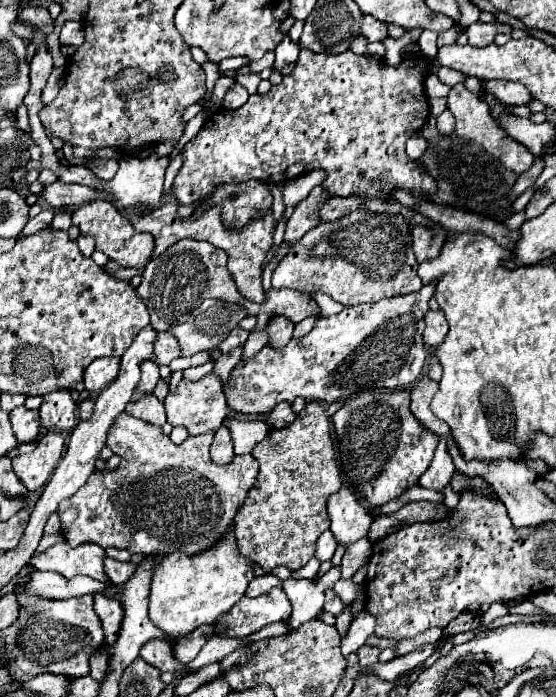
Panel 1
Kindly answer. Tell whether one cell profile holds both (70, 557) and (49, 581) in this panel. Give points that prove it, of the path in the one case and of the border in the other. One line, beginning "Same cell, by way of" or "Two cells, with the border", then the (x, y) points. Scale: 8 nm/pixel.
Two cells, with the border (36, 570), (57, 572), (69, 579), (79, 575), (86, 575), (96, 580), (108, 581)

